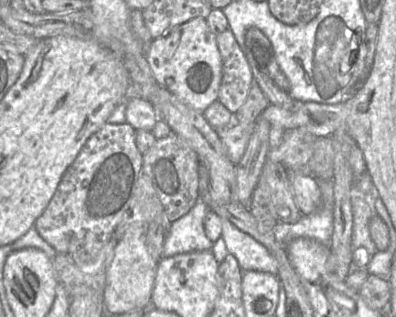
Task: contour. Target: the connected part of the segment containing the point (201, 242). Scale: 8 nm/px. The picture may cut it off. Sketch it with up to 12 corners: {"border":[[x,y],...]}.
{"border":[[198,196],[170,224],[162,258],[212,250]]}

